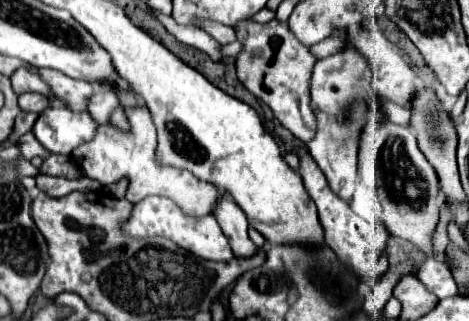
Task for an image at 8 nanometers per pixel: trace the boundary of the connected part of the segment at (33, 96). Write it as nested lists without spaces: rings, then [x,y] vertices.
[[[28,92],[28,94],[20,94],[18,96],[18,104],[22,110],[26,112],[42,112],[48,108],[48,100],[42,94],[36,92]]]

